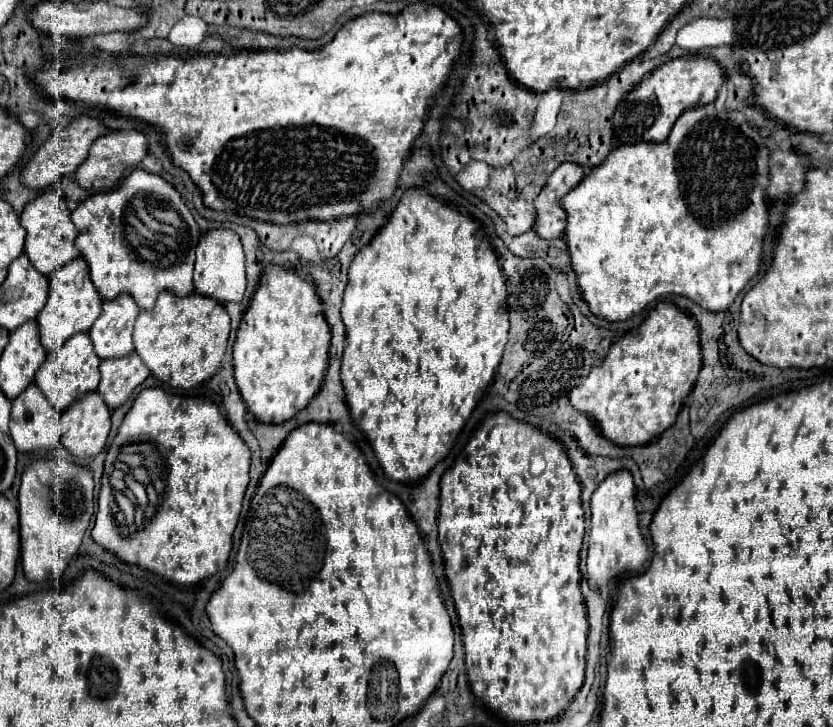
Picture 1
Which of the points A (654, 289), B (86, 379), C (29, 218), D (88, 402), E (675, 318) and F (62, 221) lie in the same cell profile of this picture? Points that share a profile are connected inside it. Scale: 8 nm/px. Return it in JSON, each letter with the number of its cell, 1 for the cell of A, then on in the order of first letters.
{"A":1,"B":2,"C":3,"D":4,"E":5,"F":3}

